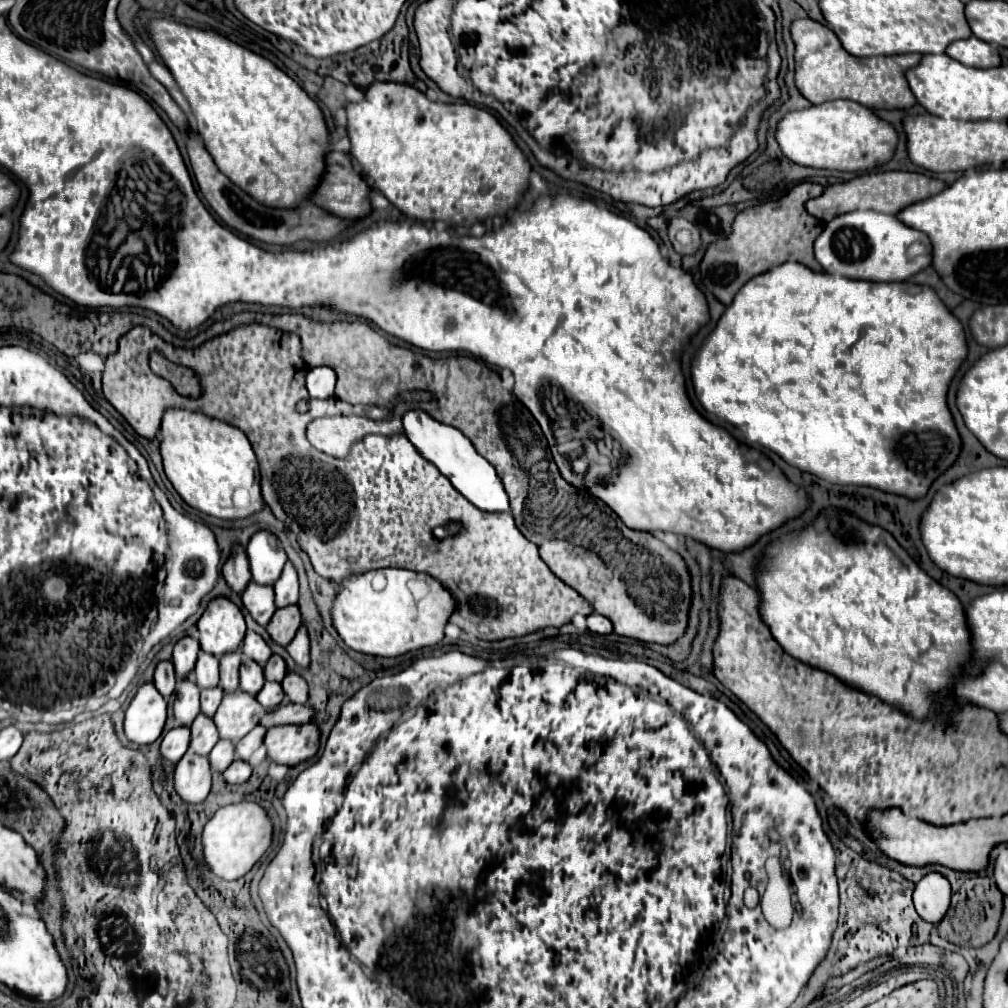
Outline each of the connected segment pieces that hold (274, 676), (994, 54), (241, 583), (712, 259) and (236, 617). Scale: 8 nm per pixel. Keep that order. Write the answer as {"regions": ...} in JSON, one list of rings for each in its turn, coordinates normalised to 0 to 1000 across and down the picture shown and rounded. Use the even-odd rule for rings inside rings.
{"regions":[[[[270,650],[262,660],[262,668],[266,676],[280,676],[284,670],[284,656],[278,650]]],[[[962,37],[962,39],[952,39],[946,41],[940,49],[938,55],[942,55],[944,59],[960,64],[960,66],[974,66],[974,68],[982,68],[982,66],[990,66],[992,64],[992,53],[988,45],[982,45],[970,37]]],[[[238,541],[230,543],[230,549],[228,549],[228,553],[224,555],[224,559],[220,563],[220,570],[232,586],[236,586],[236,588],[242,586],[242,582],[250,574],[248,559],[246,559],[246,551],[244,551],[242,543],[238,543]]],[[[794,182],[772,199],[742,205],[736,211],[732,211],[726,223],[726,233],[722,233],[716,239],[704,241],[694,261],[696,281],[700,283],[700,287],[704,287],[718,303],[724,303],[738,281],[780,259],[792,259],[804,265],[806,269],[817,269],[813,261],[808,257],[808,239],[815,231],[817,223],[813,217],[806,215],[798,207],[798,201],[802,197],[808,197],[815,191],[817,186],[812,182]]],[[[214,592],[196,614],[196,626],[200,644],[218,652],[238,642],[244,628],[244,616],[240,606],[226,592]]]]}

